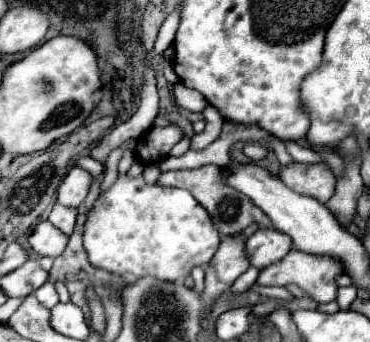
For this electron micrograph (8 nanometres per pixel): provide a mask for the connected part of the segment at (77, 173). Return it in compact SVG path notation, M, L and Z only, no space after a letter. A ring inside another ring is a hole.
M74 166L64 178L62 186L58 188L58 204L68 208L78 208L78 204L86 198L90 184L92 184L92 176L86 170Z

